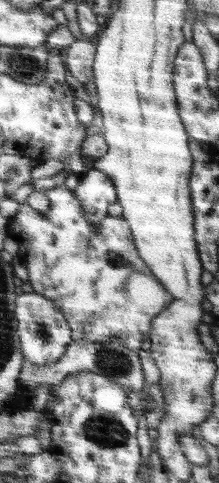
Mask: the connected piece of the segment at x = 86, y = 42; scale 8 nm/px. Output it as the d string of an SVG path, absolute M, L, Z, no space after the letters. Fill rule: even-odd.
M75 39L66 51L66 63L72 77L76 77L83 84L93 81L93 61L95 58L96 39Z

